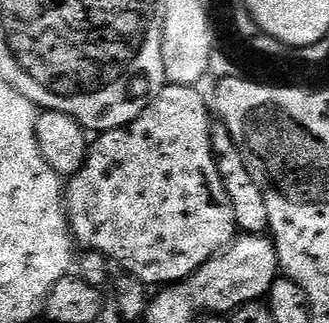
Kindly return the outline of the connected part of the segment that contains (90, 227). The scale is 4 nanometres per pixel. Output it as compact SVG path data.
M167 85L163 87L162 92L140 113L140 117L133 119L127 127L117 127L111 131L101 132L95 138L98 140L95 143L93 140L89 144L84 165L75 175L69 176L64 187L66 218L70 221L70 233L75 244L87 251L104 253L107 259L113 261L117 266L119 263L125 274L134 279L139 279L141 283L147 285L181 283L188 276L195 275L214 256L221 255L239 234L236 225L236 213L232 213L232 201L228 201L228 189L224 189L224 181L216 169L216 161L212 153L212 141L210 140L212 111L208 106L207 96L205 99L198 90L197 86L175 87Z

